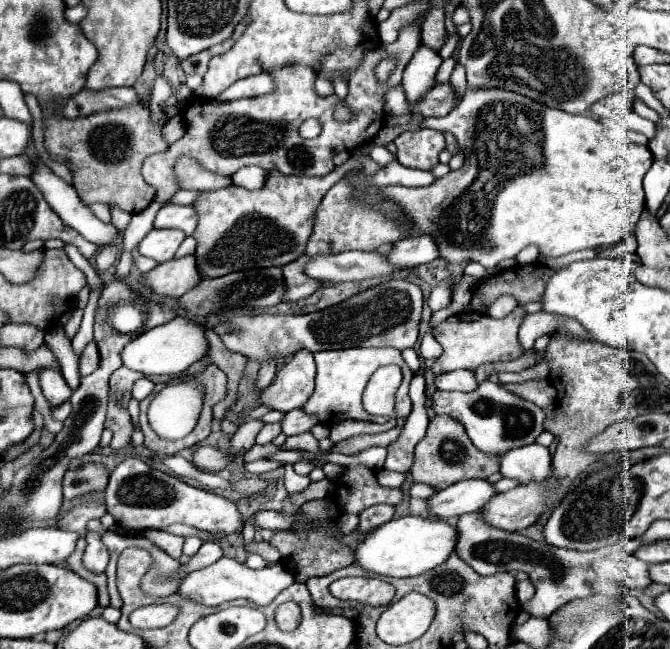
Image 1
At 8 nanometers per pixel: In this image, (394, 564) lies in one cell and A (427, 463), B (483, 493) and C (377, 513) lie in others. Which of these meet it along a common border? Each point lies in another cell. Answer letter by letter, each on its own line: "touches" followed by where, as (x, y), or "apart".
A: apart
B: touches (439, 517)
C: touches (378, 527)

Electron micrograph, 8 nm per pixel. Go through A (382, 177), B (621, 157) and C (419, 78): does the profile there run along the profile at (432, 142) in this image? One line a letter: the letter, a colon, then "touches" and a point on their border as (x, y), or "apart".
A: touches (411, 167)
B: touches (433, 128)
C: apart

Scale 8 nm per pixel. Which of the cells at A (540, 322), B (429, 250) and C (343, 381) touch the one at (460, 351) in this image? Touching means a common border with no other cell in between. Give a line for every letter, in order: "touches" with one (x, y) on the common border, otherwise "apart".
A: touches (518, 333)
B: apart
C: apart

